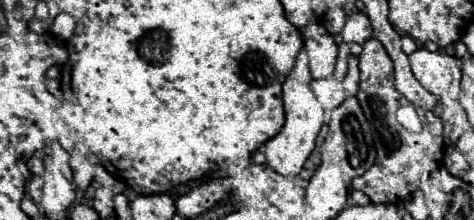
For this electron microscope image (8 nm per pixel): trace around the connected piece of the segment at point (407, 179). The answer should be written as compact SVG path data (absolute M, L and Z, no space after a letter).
M375 38L363 44L363 54L359 56L359 70L361 70L361 82L357 90L357 100L367 118L369 136L373 140L373 150L375 150L375 162L363 176L351 182L351 190L365 192L371 204L389 204L395 200L405 200L415 190L419 190L421 172L433 170L435 158L443 146L441 120L435 112L417 108L417 114L423 122L423 128L419 134L411 134L397 124L393 114L401 104L405 104L405 98L393 88L391 58L387 56L385 48Z

